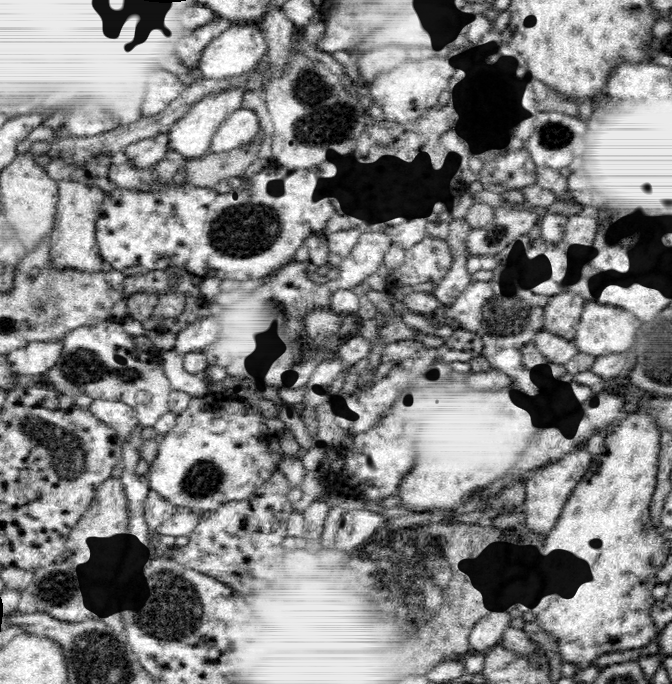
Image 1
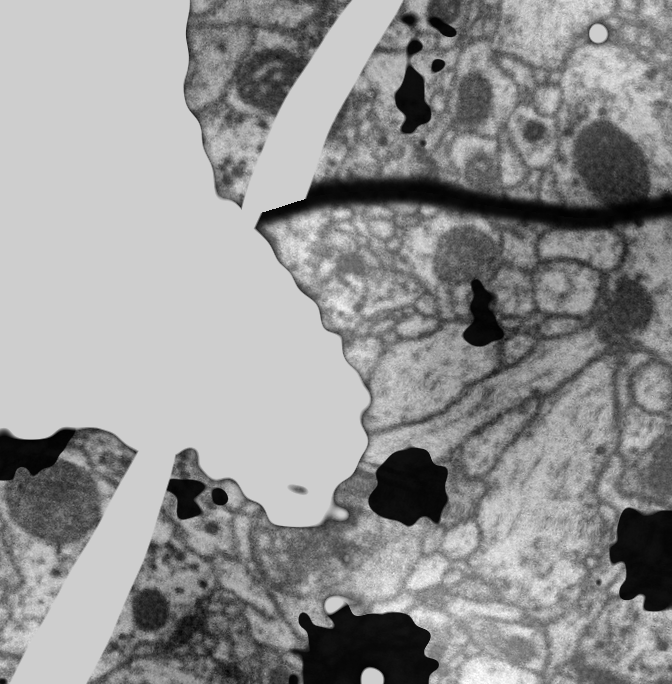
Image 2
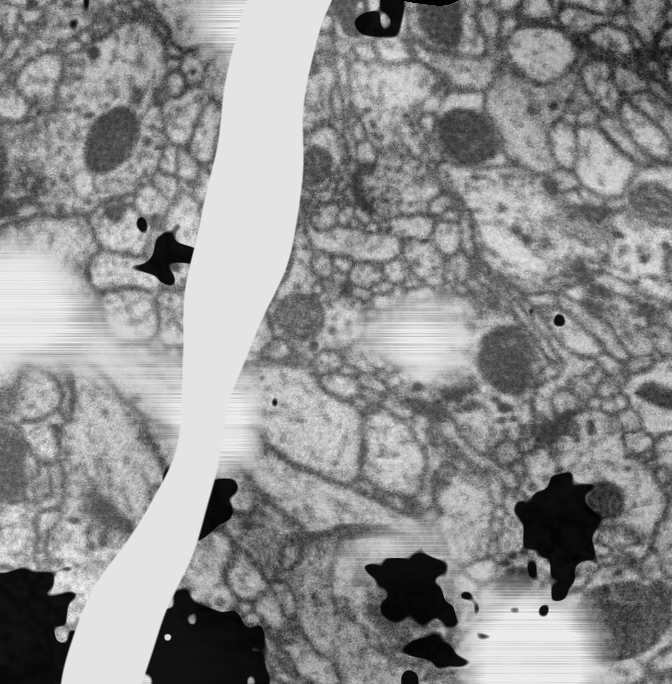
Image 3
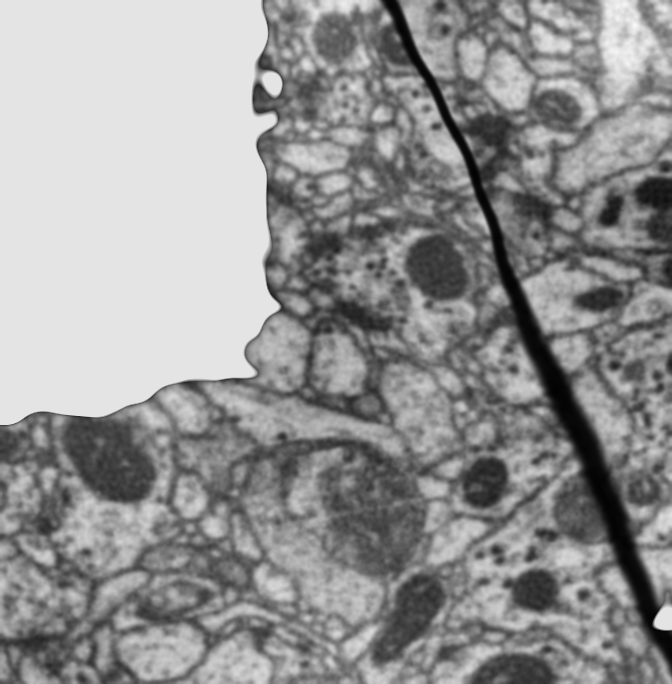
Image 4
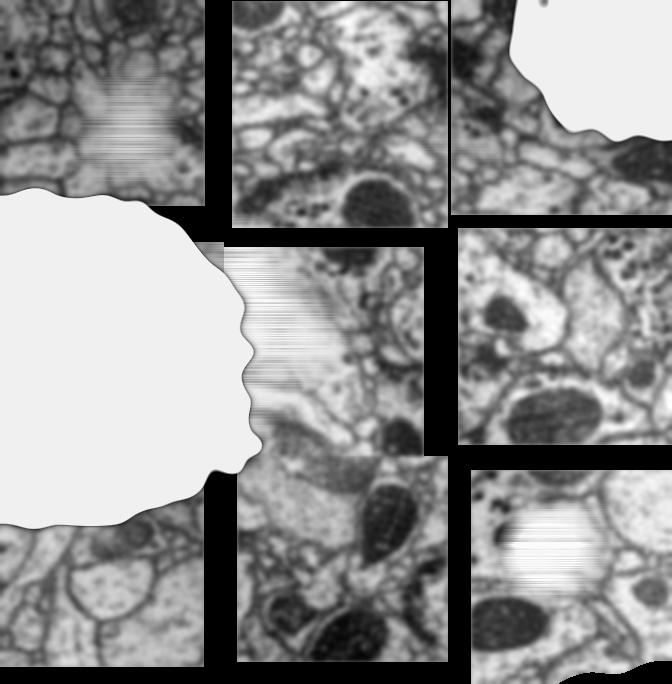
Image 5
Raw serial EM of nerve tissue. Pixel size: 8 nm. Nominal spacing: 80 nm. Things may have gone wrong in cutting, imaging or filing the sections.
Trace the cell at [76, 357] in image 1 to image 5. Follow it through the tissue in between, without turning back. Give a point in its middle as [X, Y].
[540, 201]

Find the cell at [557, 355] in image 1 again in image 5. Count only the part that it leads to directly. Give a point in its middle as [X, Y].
[90, 183]

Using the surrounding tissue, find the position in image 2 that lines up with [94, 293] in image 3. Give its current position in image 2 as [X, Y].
[610, 273]

